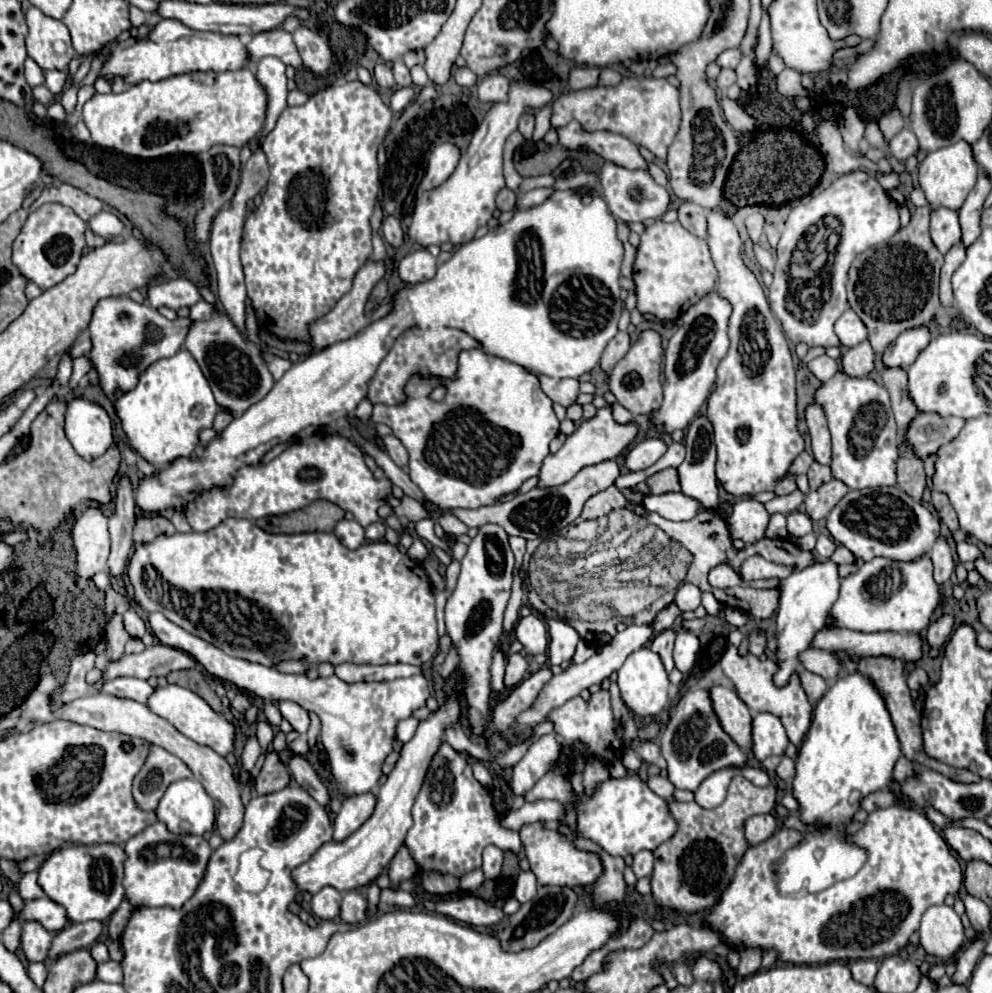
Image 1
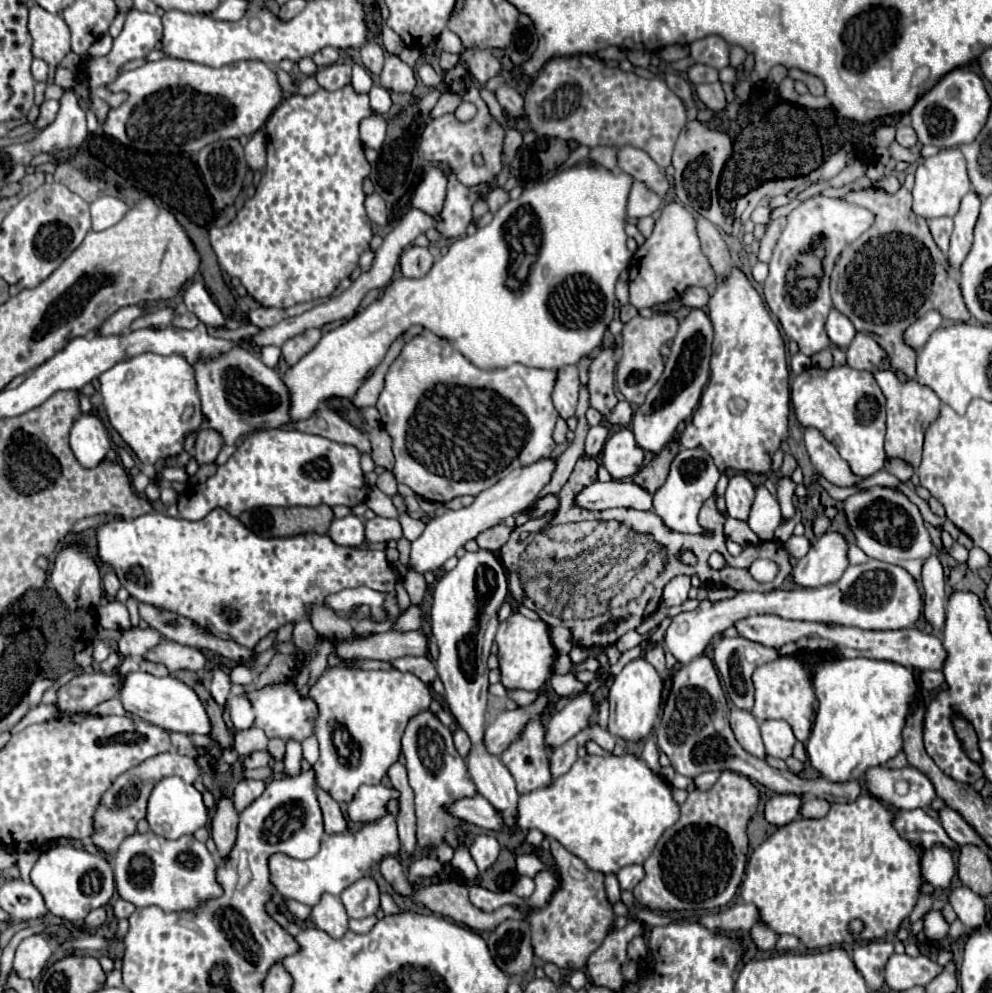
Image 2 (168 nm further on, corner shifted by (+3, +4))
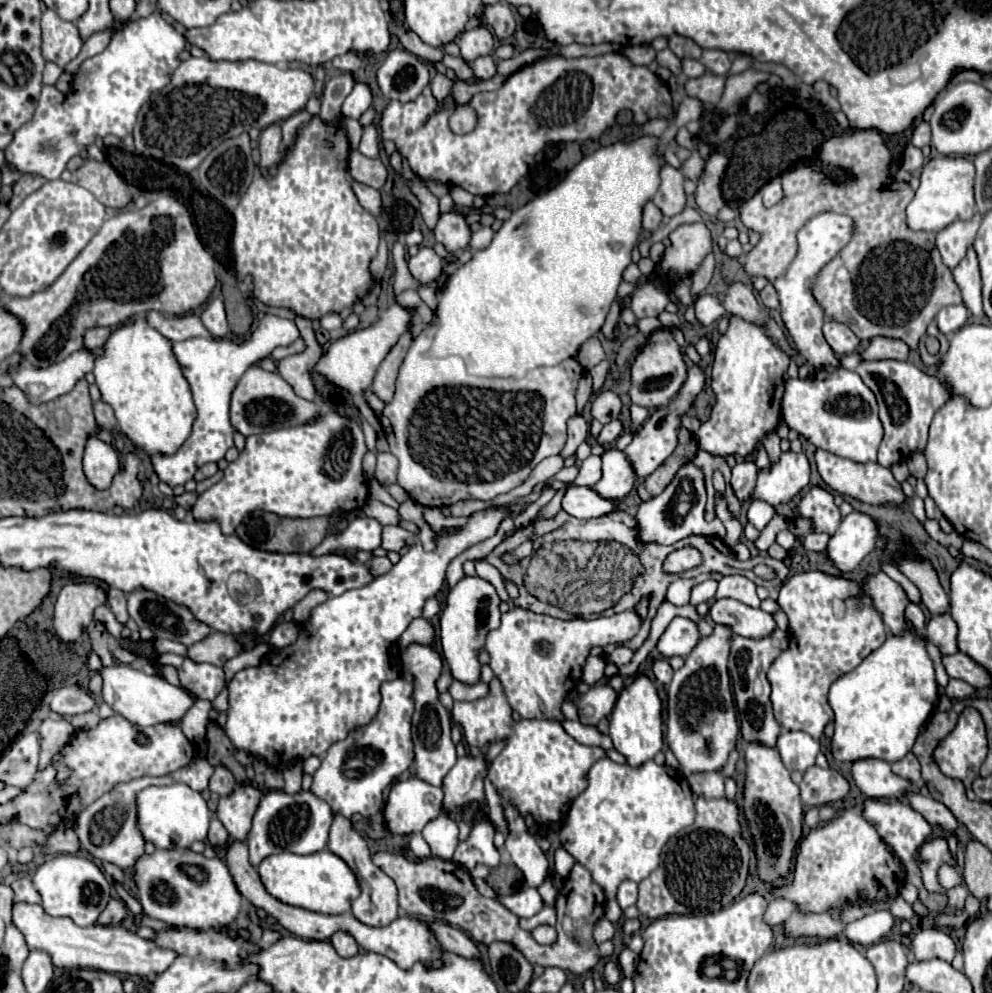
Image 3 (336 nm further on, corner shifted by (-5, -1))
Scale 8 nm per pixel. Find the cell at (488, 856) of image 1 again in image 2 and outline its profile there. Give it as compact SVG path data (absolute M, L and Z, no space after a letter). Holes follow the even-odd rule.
M474 836L474 844L470 846L470 854L478 866L480 872L486 872L498 858L498 852L500 852L500 846L496 842L496 838L492 836Z

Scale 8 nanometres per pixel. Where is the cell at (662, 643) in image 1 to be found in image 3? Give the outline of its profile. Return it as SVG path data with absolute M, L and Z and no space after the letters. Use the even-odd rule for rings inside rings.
M658 659L652 669L654 669L654 677L658 679L658 683L668 685L672 681L672 673L674 671L672 671L672 667L670 667L670 663L666 659Z

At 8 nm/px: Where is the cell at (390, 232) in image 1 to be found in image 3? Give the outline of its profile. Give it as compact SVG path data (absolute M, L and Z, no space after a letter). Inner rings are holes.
M352 181L352 191L356 193L360 205L372 213L372 215L380 215L380 191L372 189L368 185L362 185L358 181Z

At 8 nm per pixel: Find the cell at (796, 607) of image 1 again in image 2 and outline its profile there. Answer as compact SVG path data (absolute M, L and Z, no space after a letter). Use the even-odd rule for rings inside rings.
M836 532L824 534L818 542L812 544L810 552L798 560L792 570L792 582L804 588L834 584L840 580L846 566L848 558L844 536Z

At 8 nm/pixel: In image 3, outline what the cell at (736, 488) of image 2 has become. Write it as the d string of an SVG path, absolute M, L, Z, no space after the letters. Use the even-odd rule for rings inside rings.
M744 459L732 467L732 481L730 483L732 483L732 489L740 501L750 499L750 493L756 485L756 475L758 475L758 467L754 461Z

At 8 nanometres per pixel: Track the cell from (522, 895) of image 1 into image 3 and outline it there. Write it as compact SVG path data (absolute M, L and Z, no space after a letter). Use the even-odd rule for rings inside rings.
M524 887L520 893L514 893L514 895L498 897L498 901L506 909L510 909L516 917L532 917L544 907L540 893L536 889L532 889L532 887Z

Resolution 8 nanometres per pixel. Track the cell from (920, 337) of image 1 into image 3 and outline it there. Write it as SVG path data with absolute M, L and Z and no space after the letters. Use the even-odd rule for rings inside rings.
M952 305L952 307L944 307L938 311L936 315L936 323L940 327L940 331L944 335L952 335L954 331L958 331L964 323L968 321L968 309L966 305Z

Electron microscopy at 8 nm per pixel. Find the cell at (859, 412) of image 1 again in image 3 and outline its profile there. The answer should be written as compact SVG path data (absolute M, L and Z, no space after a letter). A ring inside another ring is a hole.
M840 367L834 373L816 371L808 379L788 379L784 385L784 401L782 401L782 419L790 429L796 429L802 437L806 437L818 449L830 451L838 457L846 457L856 463L876 461L876 451L882 441L882 423L878 419L878 405L874 393L862 383L860 375Z

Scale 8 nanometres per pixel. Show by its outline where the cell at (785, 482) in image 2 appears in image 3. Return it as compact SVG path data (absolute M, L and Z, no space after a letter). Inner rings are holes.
M782 451L778 463L770 463L768 471L758 471L758 481L750 499L760 499L770 505L782 505L788 503L800 489L804 489L808 481L810 481L810 465L806 455L794 451Z

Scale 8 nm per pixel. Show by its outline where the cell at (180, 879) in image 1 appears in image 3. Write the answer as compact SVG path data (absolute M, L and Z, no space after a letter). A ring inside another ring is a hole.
M156 849L152 855L142 855L136 863L136 885L140 889L140 903L144 913L152 919L188 927L210 929L232 923L242 909L242 895L220 859L206 859L200 853L188 849Z

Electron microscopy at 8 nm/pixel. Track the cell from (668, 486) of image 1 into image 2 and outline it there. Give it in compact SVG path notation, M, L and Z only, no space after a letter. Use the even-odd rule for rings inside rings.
M672 442L668 448L664 448L660 454L656 454L656 458L634 476L634 482L638 486L646 488L648 492L656 492L656 488L660 488L664 484L664 480L668 478L668 470L670 470L670 464L672 464L676 452L678 452L678 442Z

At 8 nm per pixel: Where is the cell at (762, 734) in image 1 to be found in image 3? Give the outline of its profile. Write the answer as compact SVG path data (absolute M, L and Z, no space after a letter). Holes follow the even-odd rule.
M782 731L776 749L780 751L782 761L790 771L804 773L814 765L816 755L820 753L820 743L802 731Z

